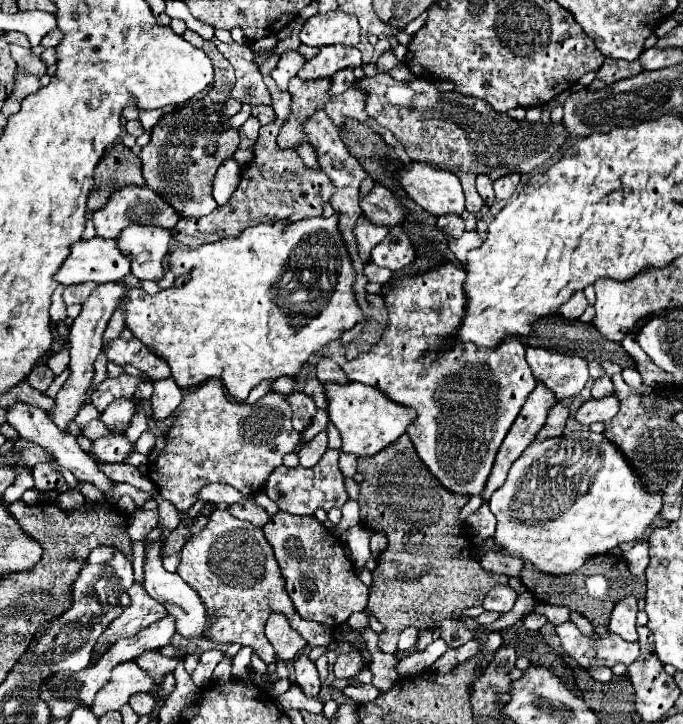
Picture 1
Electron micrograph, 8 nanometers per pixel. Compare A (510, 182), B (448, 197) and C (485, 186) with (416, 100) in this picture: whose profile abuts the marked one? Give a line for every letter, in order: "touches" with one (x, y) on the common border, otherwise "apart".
A: touches (505, 175)
B: touches (449, 172)
C: touches (476, 185)

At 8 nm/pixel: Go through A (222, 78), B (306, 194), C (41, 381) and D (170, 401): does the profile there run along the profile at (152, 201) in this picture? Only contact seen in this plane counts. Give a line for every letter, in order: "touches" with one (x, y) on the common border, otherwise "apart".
A: touches (163, 200)
B: touches (176, 224)
C: apart
D: apart

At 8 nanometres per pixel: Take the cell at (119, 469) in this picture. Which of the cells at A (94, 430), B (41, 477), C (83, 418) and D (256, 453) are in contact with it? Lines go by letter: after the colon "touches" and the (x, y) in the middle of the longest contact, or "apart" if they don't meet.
A: apart
B: apart
C: apart
D: touches (153, 483)

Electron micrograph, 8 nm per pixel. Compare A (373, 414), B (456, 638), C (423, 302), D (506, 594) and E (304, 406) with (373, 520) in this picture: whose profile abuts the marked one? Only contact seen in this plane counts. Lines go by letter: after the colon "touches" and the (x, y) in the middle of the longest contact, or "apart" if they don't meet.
A: touches (384, 448)
B: touches (447, 618)
C: touches (431, 471)
D: touches (490, 590)
E: apart

